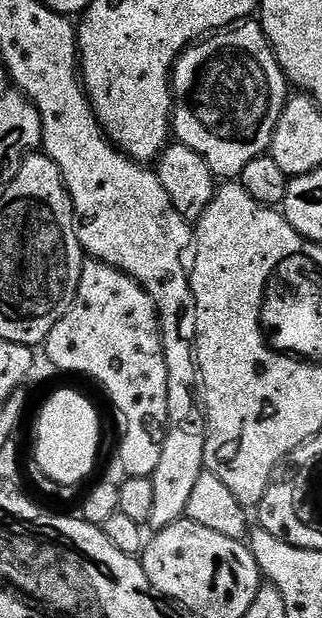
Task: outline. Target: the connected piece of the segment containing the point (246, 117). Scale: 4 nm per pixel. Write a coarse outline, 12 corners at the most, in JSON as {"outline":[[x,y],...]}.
{"outline":[[259,20],[172,67],[172,133],[217,178],[271,150],[289,96]]}

